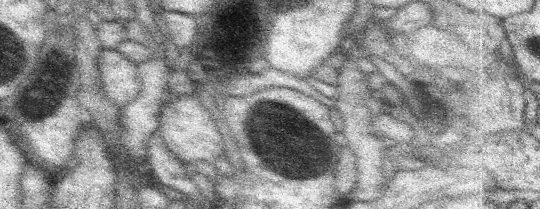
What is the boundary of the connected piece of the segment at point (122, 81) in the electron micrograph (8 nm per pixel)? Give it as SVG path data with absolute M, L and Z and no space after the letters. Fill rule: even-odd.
M117 48L102 49L98 59L101 87L121 109L141 90L138 64Z

